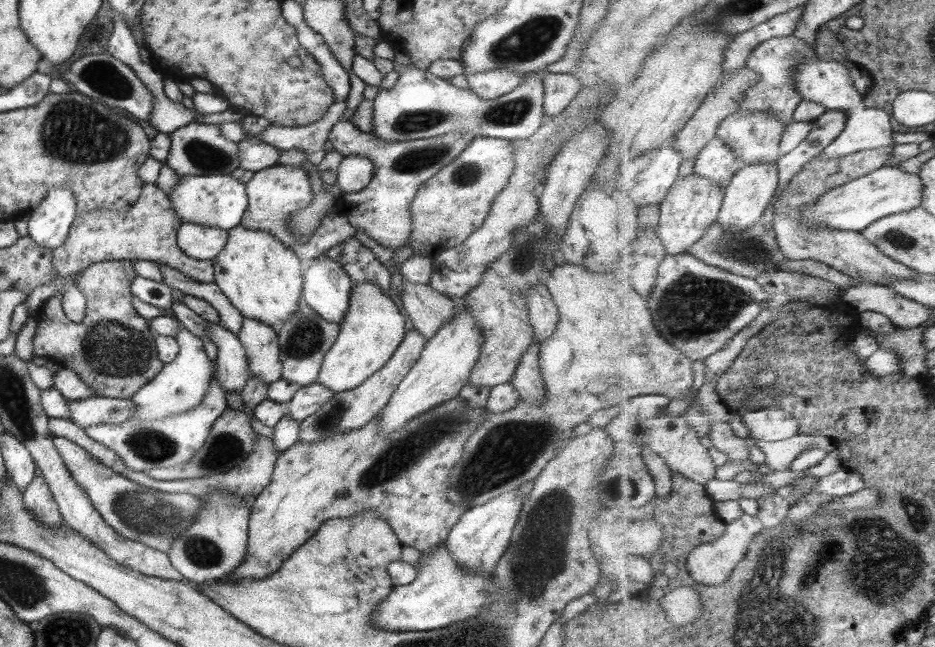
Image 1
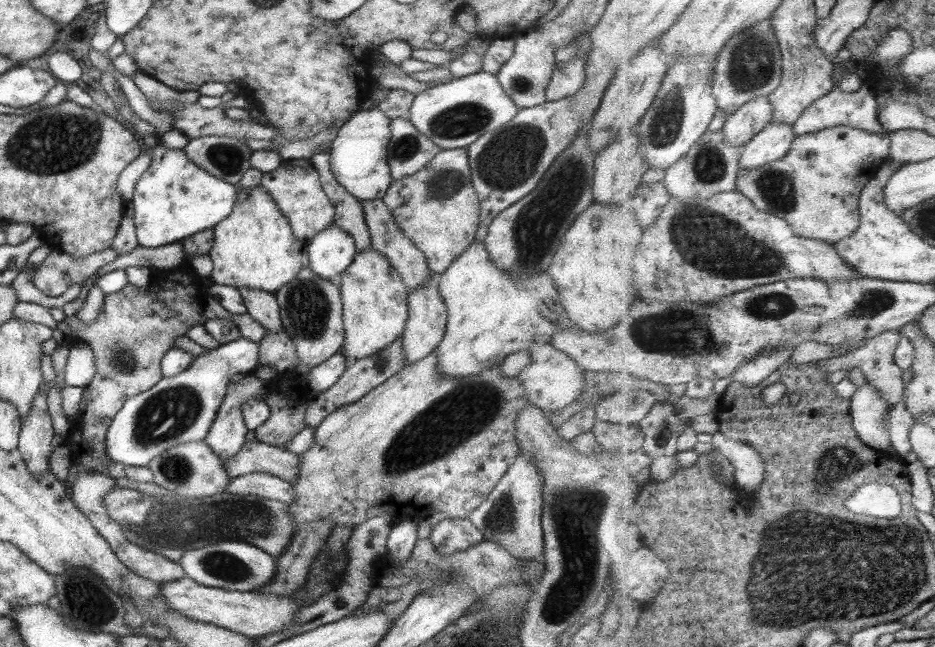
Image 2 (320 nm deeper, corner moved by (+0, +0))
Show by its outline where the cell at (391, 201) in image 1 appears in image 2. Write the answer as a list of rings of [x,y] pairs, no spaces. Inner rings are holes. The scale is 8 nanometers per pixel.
[[[390,119],[387,164],[393,181],[413,174],[428,163],[439,148],[423,136],[407,119]]]

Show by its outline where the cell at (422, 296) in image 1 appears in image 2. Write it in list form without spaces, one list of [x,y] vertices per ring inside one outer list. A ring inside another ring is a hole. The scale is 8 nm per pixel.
[[[382,199],[359,200],[364,214],[364,221],[370,236],[369,248],[380,252],[388,263],[399,273],[406,292],[411,292],[413,288],[421,286],[427,280],[430,270],[426,265],[425,255],[409,240],[403,231],[397,228],[392,214],[387,210]]]

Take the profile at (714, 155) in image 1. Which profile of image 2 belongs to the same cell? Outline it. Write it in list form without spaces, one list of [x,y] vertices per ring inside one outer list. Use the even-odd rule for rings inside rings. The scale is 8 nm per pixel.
[[[760,96],[744,104],[726,118],[721,129],[726,142],[738,147],[745,146],[772,122],[774,109],[768,96]]]

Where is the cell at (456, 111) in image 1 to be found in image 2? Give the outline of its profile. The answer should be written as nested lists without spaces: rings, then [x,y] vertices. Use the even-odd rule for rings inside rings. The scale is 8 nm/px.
[[[476,74],[437,83],[415,94],[407,119],[439,150],[463,149],[478,136],[505,124],[519,108],[502,91],[495,75]]]

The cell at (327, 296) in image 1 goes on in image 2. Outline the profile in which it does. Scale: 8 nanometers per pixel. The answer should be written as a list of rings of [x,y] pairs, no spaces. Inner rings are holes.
[[[333,222],[306,242],[308,268],[317,278],[337,281],[356,255],[353,237]]]

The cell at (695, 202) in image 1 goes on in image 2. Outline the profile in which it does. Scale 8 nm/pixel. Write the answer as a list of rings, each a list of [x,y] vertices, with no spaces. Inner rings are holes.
[[[722,130],[707,131],[682,159],[666,170],[664,183],[670,195],[685,202],[693,199],[710,199],[714,194],[737,190],[742,148],[743,146],[727,143]]]

